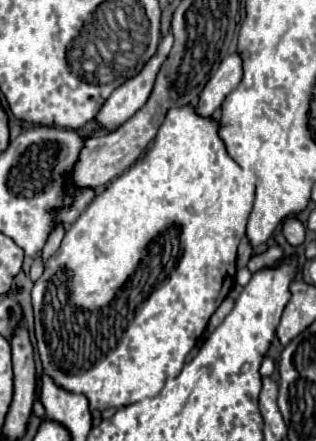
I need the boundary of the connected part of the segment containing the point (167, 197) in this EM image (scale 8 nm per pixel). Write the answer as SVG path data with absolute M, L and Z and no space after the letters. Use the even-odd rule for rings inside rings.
M171 108L167 112L165 122L161 124L155 142L147 150L145 158L125 170L117 180L109 182L101 194L85 208L85 212L77 218L77 222L67 230L59 250L51 256L45 264L43 276L33 286L33 310L35 310L35 334L37 334L37 348L43 362L43 372L51 376L61 388L69 392L79 392L89 398L91 410L105 410L105 408L121 408L133 402L139 402L147 396L155 396L165 380L177 376L181 372L185 356L191 352L203 330L207 328L209 318L217 310L217 304L229 292L229 284L235 276L235 258L237 246L241 236L245 234L247 216L253 206L255 196L255 180L245 176L241 166L227 154L225 144L217 134L219 124L213 118L199 118L193 108Z

